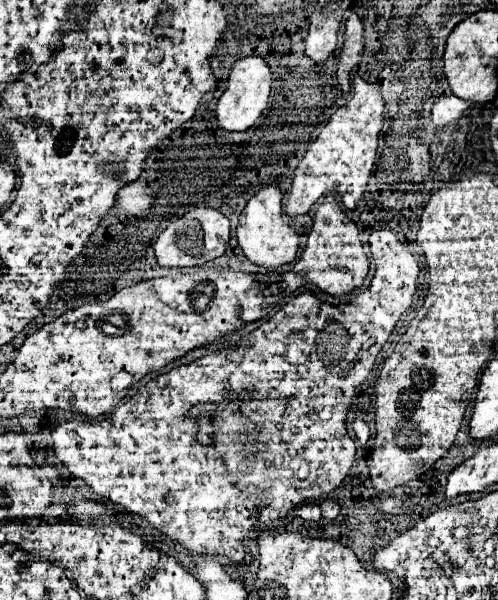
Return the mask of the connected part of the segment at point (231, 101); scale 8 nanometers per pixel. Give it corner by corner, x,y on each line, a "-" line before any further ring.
248,56
248,58
238,60
230,72
228,88
220,96
218,106
216,106
218,126
224,130
230,130
230,132
244,132
244,130
252,128
268,104
270,86
272,86
272,74
262,56

